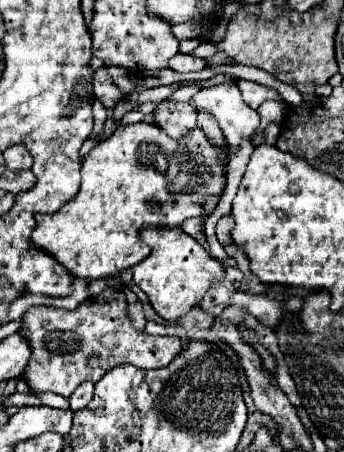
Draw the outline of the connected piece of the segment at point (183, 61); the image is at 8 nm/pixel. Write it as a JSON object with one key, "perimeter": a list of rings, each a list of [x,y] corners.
{"perimeter":[[[178,53],[170,59],[170,67],[180,71],[180,73],[186,73],[186,71],[200,71],[204,69],[208,63],[206,59],[202,57],[196,57],[196,55],[184,55],[184,53]]]}

